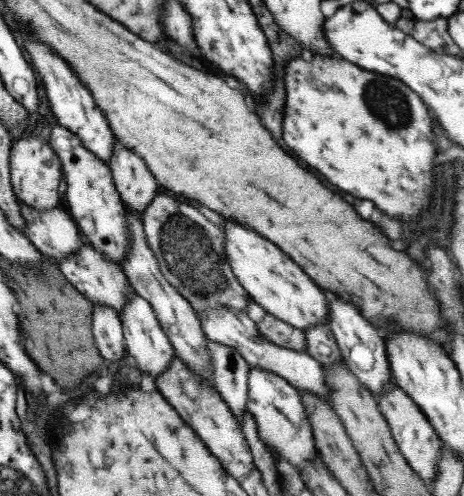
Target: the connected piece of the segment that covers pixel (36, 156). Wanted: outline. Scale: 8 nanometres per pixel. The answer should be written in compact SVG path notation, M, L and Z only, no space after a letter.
M33 128L23 139L13 144L11 153L11 178L17 199L38 210L52 210L59 205L59 186L63 180L64 164L50 143L45 142L37 128Z

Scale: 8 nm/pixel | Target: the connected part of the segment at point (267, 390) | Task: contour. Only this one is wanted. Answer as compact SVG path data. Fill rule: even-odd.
M263 367L251 368L248 396L248 410L256 422L259 438L271 454L272 450L275 450L283 459L293 464L299 473L305 461L320 458L315 450L315 442L312 440L313 430L303 410L298 390L285 377Z

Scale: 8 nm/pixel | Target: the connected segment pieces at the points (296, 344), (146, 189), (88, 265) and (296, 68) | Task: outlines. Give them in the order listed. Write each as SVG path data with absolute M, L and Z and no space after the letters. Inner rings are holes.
M267 313L263 321L258 322L260 336L276 346L305 352L305 342L301 331L281 320L281 317Z
M116 139L116 154L110 164L116 187L125 205L144 215L150 202L159 195L159 183L145 159Z
M87 240L85 241L81 245L81 251L77 251L75 255L67 255L60 262L62 272L75 285L77 290L81 291L87 299L93 300L94 305L109 305L123 314L125 305L129 303L129 297L133 293L137 293L137 290L133 288L132 282L125 275L120 264L116 264L109 255L105 255L104 252L97 250Z
M299 54L287 63L287 105L283 121L285 140L297 156L339 190L369 200L387 216L413 220L429 204L431 164L437 153L433 117L416 92L396 78L362 69L339 56Z

